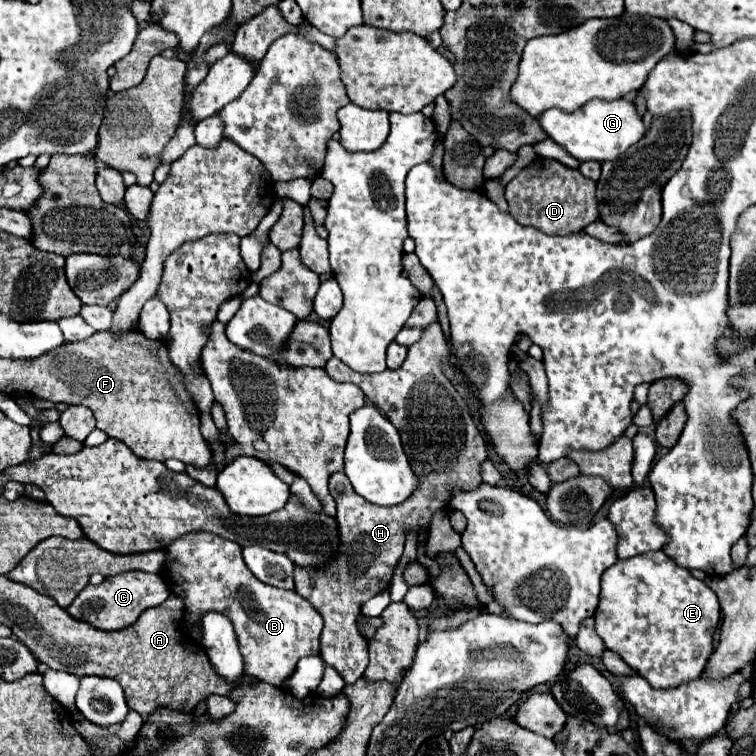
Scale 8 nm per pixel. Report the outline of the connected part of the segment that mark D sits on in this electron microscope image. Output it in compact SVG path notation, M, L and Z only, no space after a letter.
M544 157L534 159L506 185L506 201L510 215L520 225L536 227L548 235L580 233L600 217L596 207L596 183L584 179L578 169L570 169L554 159Z

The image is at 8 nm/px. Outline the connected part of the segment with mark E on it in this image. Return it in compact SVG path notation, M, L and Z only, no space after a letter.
M640 553L632 559L626 559L626 561L616 561L610 569L604 571L602 575L602 593L600 593L600 605L596 609L596 633L602 637L602 641L606 643L606 647L614 653L618 653L640 677L644 677L648 683L652 683L652 687L676 687L676 683L688 683L688 679L696 679L702 675L704 667L706 667L706 661L714 649L712 645L712 637L714 637L714 627L718 627L720 623L720 605L718 605L718 597L716 593L700 579L692 577L688 569L680 567L674 563L674 559L670 559L666 553Z

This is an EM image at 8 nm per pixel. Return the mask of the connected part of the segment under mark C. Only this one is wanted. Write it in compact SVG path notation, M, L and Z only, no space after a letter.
M128 571L114 577L106 577L100 585L88 585L80 591L74 603L66 609L74 619L86 621L102 631L120 631L136 623L140 613L150 607L162 605L170 597L170 589L160 575L144 573L144 571Z

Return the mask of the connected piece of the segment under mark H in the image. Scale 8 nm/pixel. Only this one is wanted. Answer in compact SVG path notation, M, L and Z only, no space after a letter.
M436 321L432 323L432 329L424 331L422 339L408 349L408 355L398 369L386 369L376 375L360 375L336 357L330 357L324 367L334 381L358 385L364 395L386 413L398 429L408 461L414 465L414 471L422 481L412 499L406 499L396 507L380 507L362 499L352 489L344 473L334 473L330 477L330 495L338 505L336 521L340 531L340 553L324 567L294 569L296 593L308 599L324 617L320 655L340 673L346 685L356 683L368 665L368 643L356 629L356 619L360 615L360 607L390 585L394 567L404 551L404 527L416 533L420 533L420 529L428 531L432 515L448 503L448 487L474 489L482 483L480 463L488 457L486 443L470 417L466 401L446 379L442 371L444 363L450 363L450 347L444 339L440 323Z

